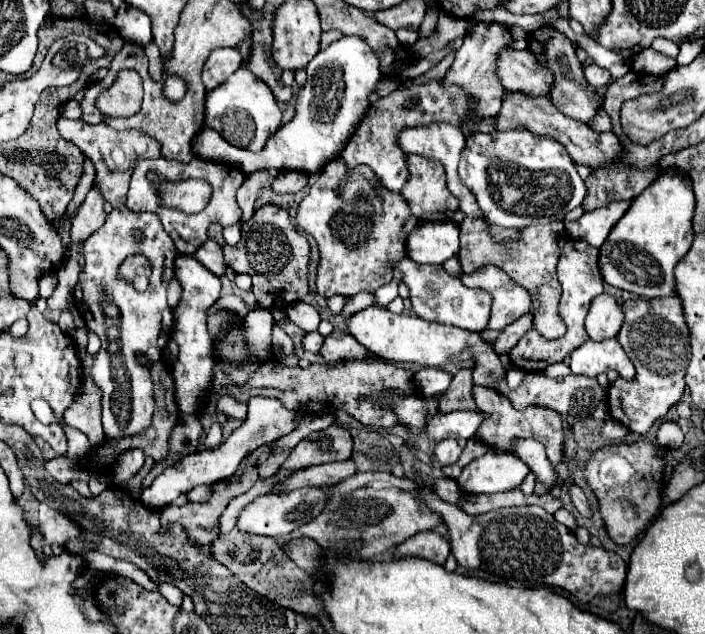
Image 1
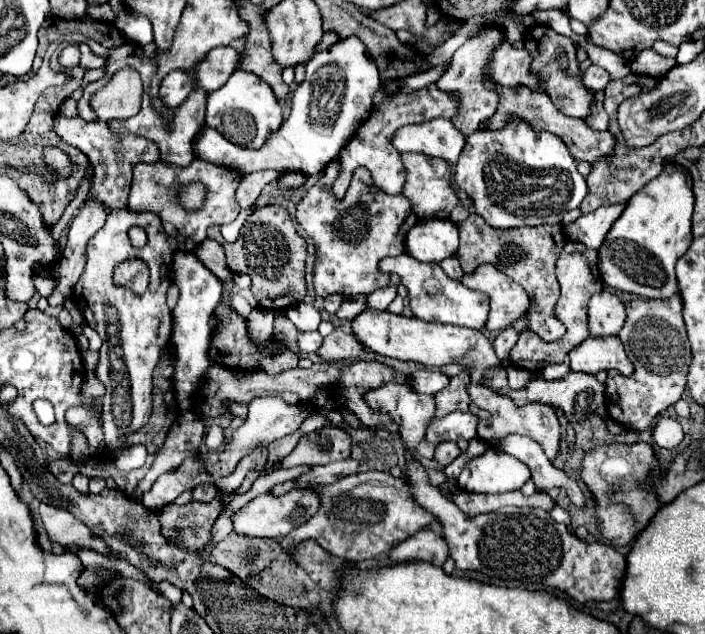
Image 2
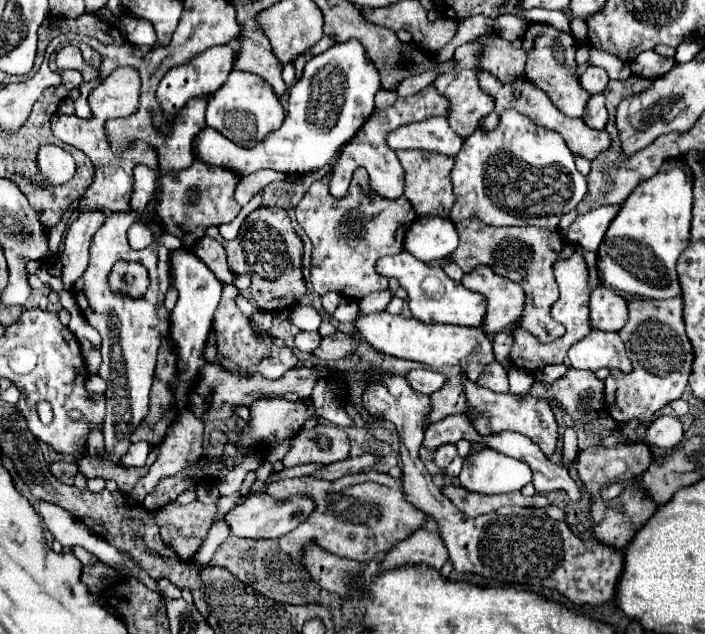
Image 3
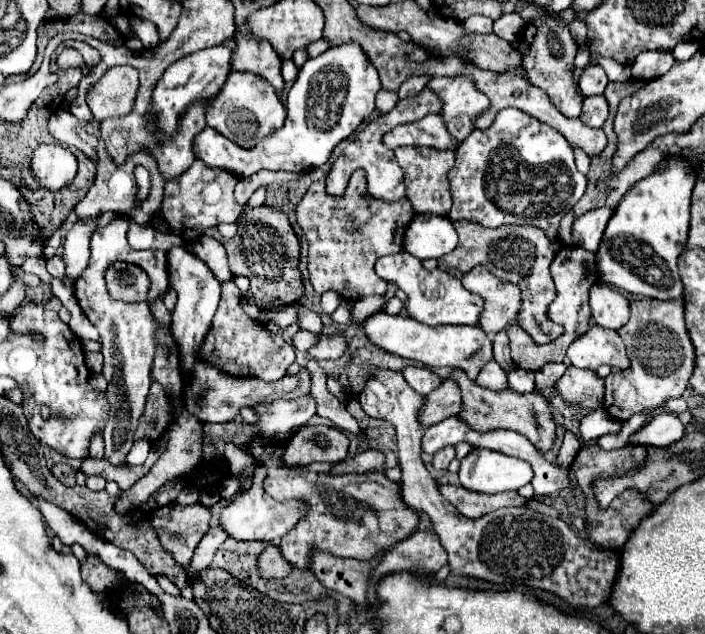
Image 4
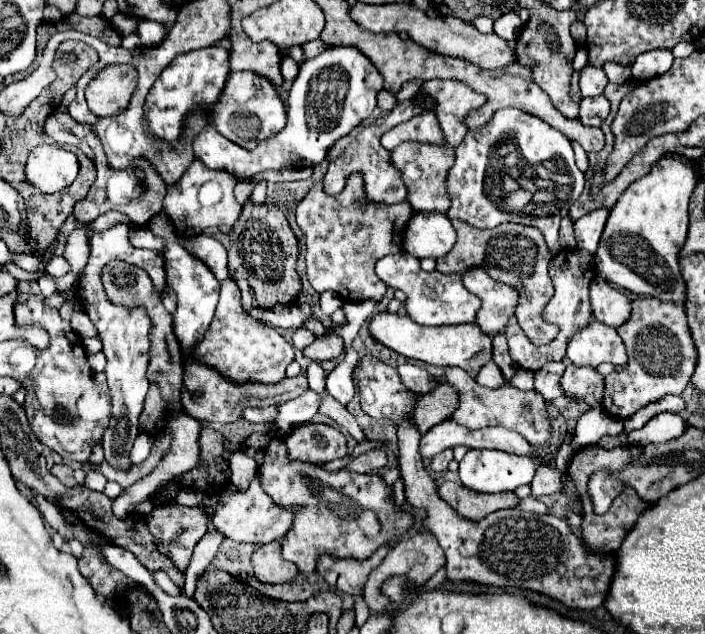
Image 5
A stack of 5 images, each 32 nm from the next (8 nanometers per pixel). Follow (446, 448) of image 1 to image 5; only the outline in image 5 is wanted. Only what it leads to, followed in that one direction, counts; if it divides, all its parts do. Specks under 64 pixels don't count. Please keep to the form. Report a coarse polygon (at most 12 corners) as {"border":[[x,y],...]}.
{"border":[[452,448],[436,454],[430,468],[442,472],[454,458]]}

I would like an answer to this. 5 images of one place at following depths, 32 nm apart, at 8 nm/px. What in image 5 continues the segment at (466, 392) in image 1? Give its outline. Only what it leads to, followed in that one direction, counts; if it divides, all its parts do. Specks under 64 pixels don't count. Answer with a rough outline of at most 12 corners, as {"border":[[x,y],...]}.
{"border":[[450,384],[418,394],[414,422],[422,434],[446,420],[460,396]]}

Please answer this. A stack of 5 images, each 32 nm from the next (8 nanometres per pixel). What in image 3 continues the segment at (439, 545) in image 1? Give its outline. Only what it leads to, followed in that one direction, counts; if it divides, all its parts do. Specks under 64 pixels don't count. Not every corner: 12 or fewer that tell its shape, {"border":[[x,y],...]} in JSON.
{"border":[[418,530],[398,542],[380,570],[406,564],[442,568],[448,550],[438,532]]}

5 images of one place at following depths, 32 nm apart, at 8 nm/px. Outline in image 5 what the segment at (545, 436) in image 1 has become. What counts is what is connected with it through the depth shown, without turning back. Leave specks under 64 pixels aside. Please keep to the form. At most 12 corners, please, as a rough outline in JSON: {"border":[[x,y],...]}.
{"border":[[462,368],[442,380],[460,394],[452,420],[502,426],[538,448],[552,424],[536,390],[484,388]]}

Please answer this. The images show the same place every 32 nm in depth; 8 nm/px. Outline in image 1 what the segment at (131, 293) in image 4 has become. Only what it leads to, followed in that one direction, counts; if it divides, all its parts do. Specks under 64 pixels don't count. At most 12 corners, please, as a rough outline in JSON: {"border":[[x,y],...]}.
{"border":[[132,256],[120,266],[120,276],[140,292],[148,288],[150,262]]}

